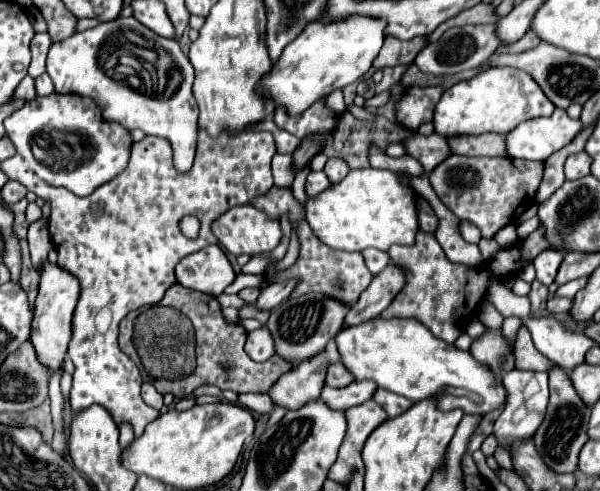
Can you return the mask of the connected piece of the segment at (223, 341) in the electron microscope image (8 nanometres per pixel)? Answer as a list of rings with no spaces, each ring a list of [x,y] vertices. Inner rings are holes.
[[[173,284],[159,304],[181,310],[193,322],[195,338],[197,338],[197,368],[195,368],[195,372],[185,382],[183,380],[177,380],[177,382],[151,380],[151,384],[161,394],[171,392],[175,398],[183,398],[183,396],[189,396],[201,384],[215,384],[221,390],[233,390],[237,394],[243,394],[243,392],[267,392],[271,388],[271,384],[281,374],[291,370],[291,364],[287,364],[281,358],[269,358],[267,362],[261,362],[261,364],[253,362],[247,356],[247,352],[243,350],[243,346],[245,346],[245,328],[239,326],[239,324],[227,324],[225,322],[215,296],[183,288],[181,284]]]

